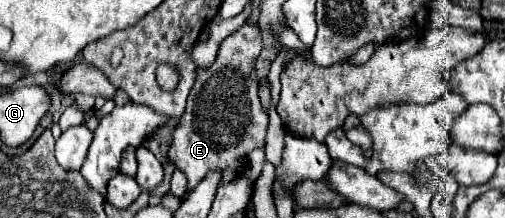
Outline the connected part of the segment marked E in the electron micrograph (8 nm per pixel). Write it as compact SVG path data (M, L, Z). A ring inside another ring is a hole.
M246 24L222 42L218 58L210 68L196 72L186 112L174 130L168 152L170 162L186 174L188 190L192 190L210 170L220 170L222 182L238 178L244 170L248 152L264 146L268 114L260 106L258 82L252 68L260 50L258 26Z

